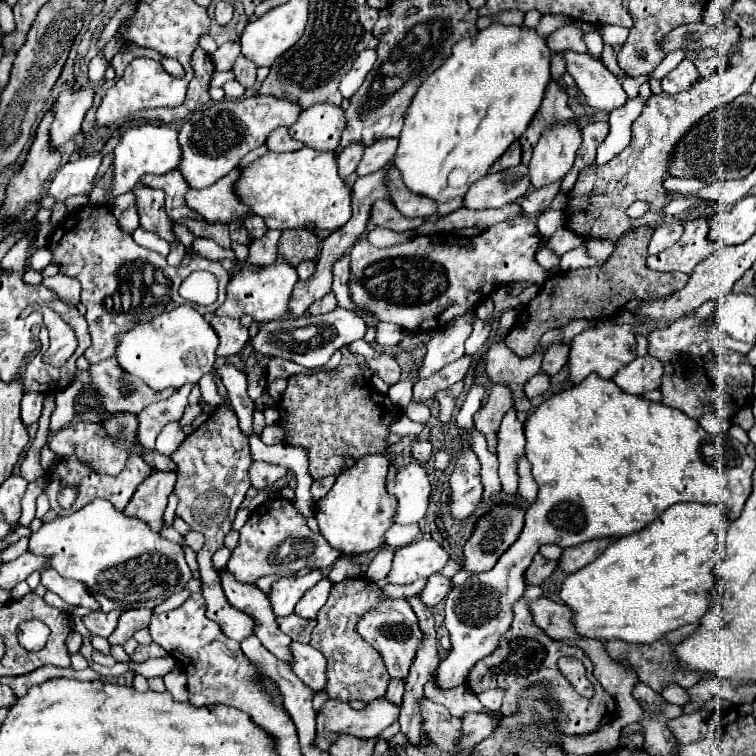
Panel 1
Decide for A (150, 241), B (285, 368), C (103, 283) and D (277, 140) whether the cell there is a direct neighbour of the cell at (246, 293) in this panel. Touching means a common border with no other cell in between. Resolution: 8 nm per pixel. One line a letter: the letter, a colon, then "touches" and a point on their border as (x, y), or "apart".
A: apart
B: apart
C: touches (225, 294)
D: apart

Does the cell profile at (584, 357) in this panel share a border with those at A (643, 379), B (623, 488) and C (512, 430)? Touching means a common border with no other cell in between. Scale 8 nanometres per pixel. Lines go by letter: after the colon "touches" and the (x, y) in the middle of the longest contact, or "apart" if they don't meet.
A: touches (623, 366)
B: touches (587, 376)
C: apart

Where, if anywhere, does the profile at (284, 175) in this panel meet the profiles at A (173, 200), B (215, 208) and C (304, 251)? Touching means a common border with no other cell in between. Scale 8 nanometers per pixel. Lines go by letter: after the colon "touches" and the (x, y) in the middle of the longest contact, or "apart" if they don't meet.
A: apart
B: touches (236, 193)
C: touches (302, 228)

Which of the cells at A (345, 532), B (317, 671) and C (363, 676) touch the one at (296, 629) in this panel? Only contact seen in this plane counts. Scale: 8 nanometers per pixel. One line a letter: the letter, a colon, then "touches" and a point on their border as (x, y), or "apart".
A: apart
B: touches (301, 642)
C: touches (312, 631)

